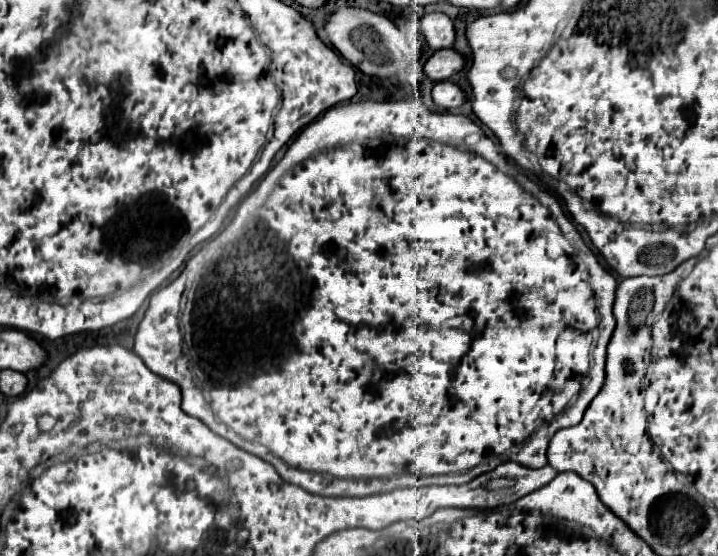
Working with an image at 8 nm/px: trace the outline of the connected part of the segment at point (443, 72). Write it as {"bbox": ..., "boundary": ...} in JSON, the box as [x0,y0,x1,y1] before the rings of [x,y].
{"bbox":[424,49,464,81],"boundary":[[[440,49],[434,51],[432,57],[424,63],[424,75],[430,81],[446,81],[454,73],[458,73],[464,67],[464,59],[454,49]]]}

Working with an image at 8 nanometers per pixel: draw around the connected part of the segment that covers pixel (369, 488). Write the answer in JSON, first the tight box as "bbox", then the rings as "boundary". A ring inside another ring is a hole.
{"bbox":[134,101,617,497],"boundary":[[[362,101],[339,104],[328,109],[314,123],[310,123],[294,139],[292,143],[294,149],[290,153],[296,155],[300,151],[308,151],[308,131],[312,133],[312,153],[314,155],[310,155],[306,163],[298,163],[298,167],[290,167],[286,175],[284,171],[272,171],[278,163],[270,167],[263,178],[257,181],[253,189],[238,204],[227,227],[215,233],[217,235],[213,238],[196,246],[195,252],[178,268],[182,268],[179,276],[172,281],[170,276],[149,296],[149,305],[144,319],[138,325],[138,333],[134,337],[134,353],[146,363],[146,367],[152,373],[174,381],[182,389],[182,411],[184,413],[202,419],[216,435],[272,463],[276,471],[280,473],[280,477],[284,477],[284,481],[298,485],[316,495],[366,497],[370,493],[392,491],[398,487],[460,485],[460,483],[472,481],[480,473],[486,473],[504,461],[516,461],[532,469],[544,467],[548,463],[546,449],[548,449],[552,435],[562,427],[572,427],[580,423],[586,407],[590,405],[590,401],[598,395],[598,391],[604,385],[606,345],[614,331],[612,303],[615,300],[617,281],[614,281],[614,277],[606,269],[600,267],[592,251],[586,247],[586,243],[578,235],[572,220],[562,209],[560,201],[531,181],[520,172],[521,169],[518,170],[517,166],[512,167],[510,163],[504,163],[503,159],[507,160],[507,158],[504,157],[500,147],[486,136],[478,125],[474,125],[469,117],[429,110],[420,101]],[[240,229],[242,229],[242,235],[238,237],[238,241],[232,243],[232,247],[230,245],[222,247],[224,279],[222,275],[204,275],[194,291],[192,315],[190,315],[190,323],[194,327],[192,337],[194,337],[194,347],[198,351],[200,367],[206,371],[210,385],[212,385],[212,389],[207,390],[207,393],[202,393],[200,386],[195,385],[192,381],[192,375],[188,371],[190,363],[182,350],[183,336],[180,331],[180,321],[178,321],[180,297],[186,289],[194,287],[196,273],[204,265],[202,261],[208,259],[214,253],[214,249],[218,249],[218,245],[214,247],[214,243],[224,241],[224,237],[226,241],[232,239],[234,235],[238,235]],[[222,297],[224,297],[224,319],[216,321],[216,317],[222,315],[220,311]],[[596,325],[600,329],[600,335],[598,335],[596,349],[594,349],[592,375],[588,375],[592,329]],[[292,339],[296,343],[296,347],[292,349],[294,353],[290,353],[284,359],[282,345],[288,347]]]}

